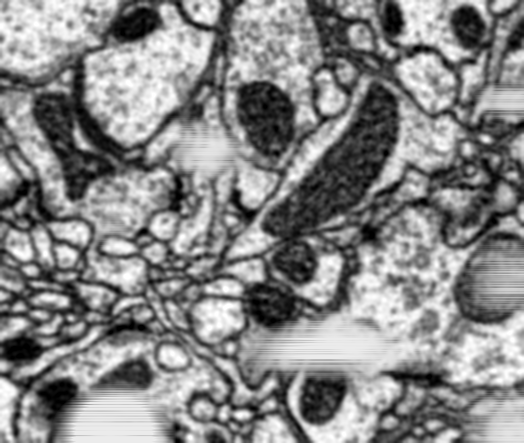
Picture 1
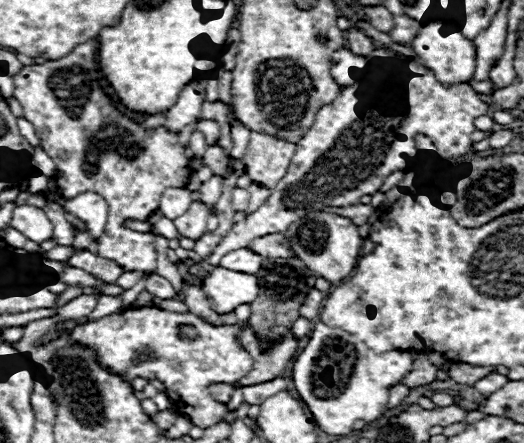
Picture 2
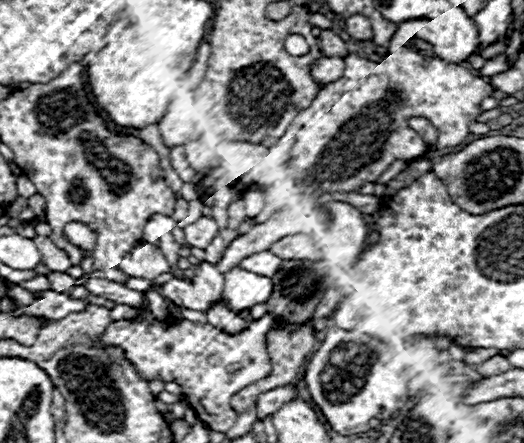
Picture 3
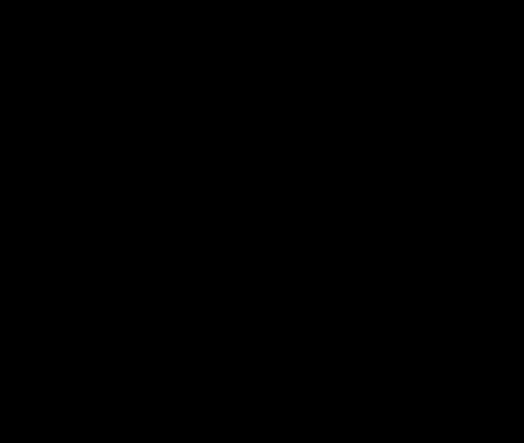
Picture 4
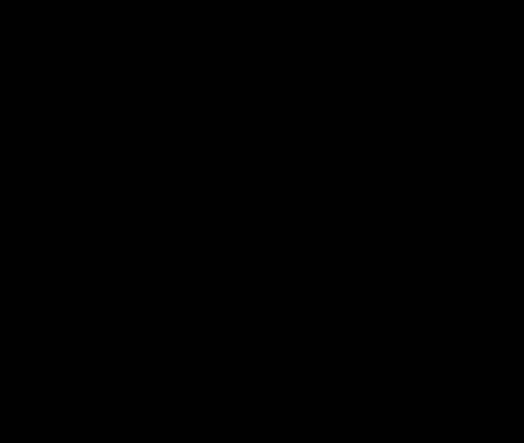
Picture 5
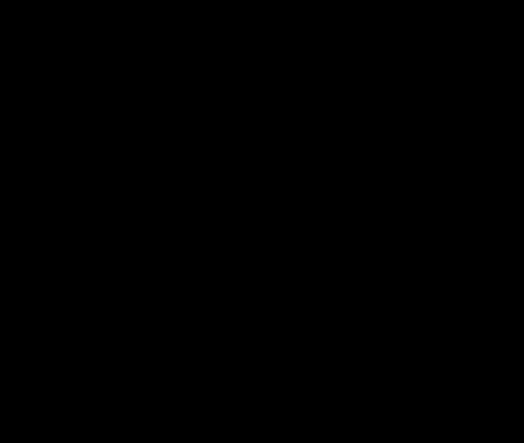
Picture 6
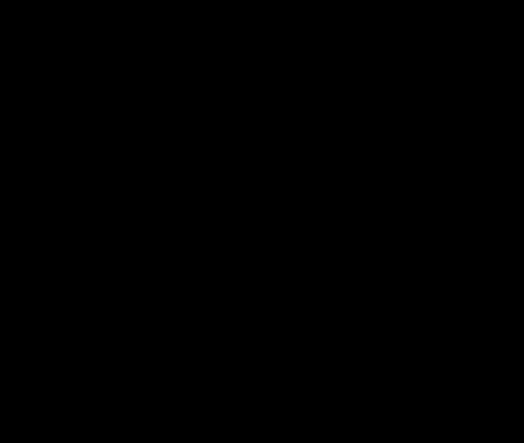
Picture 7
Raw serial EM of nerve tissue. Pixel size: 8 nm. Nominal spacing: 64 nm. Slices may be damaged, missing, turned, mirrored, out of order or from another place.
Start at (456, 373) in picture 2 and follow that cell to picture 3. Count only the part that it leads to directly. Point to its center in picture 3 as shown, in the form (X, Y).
(474, 357)

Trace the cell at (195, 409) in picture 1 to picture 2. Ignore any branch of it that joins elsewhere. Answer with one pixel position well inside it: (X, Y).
(221, 393)

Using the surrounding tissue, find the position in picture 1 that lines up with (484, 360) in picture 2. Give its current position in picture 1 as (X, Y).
(472, 381)

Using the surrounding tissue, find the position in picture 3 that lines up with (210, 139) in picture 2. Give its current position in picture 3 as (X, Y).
(197, 161)

